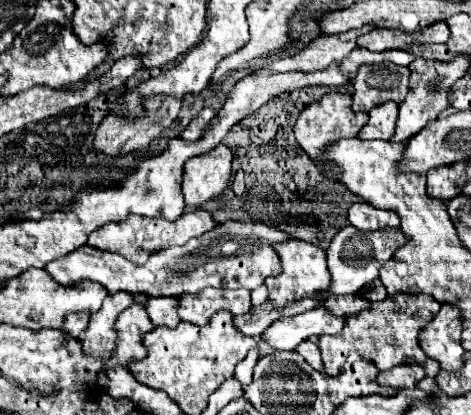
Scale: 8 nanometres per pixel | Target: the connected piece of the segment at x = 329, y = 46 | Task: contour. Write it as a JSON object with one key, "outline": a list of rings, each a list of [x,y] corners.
{"outline":[[[366,24],[362,28],[354,28],[344,34],[318,36],[302,52],[288,58],[288,70],[304,70],[304,72],[324,70],[330,64],[344,60],[344,56],[348,56],[358,46],[356,44],[358,36],[368,34],[374,28],[376,28],[374,24]]]}

